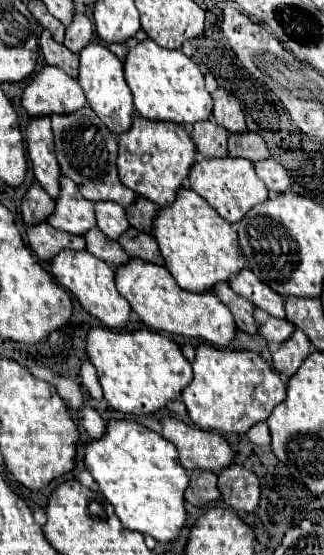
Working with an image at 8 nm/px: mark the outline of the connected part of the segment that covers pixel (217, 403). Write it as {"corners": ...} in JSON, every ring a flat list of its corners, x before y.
{"corners":[[199,343,193,361,193,381,183,389,181,399,199,429,245,433,257,421,265,421,273,407,285,399,285,383,255,351,219,349]]}

